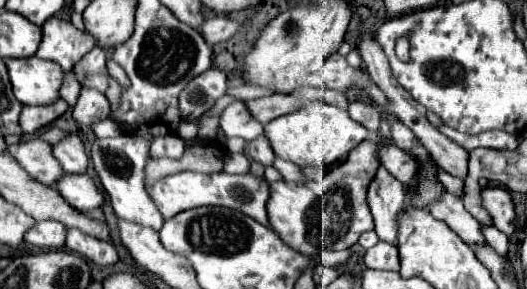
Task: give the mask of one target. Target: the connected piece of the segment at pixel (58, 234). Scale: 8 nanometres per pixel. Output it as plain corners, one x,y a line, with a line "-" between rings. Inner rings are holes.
48,219
48,221
36,221
36,225
26,231
24,241
38,247
58,249
64,247
64,237
66,237
66,227
60,221

